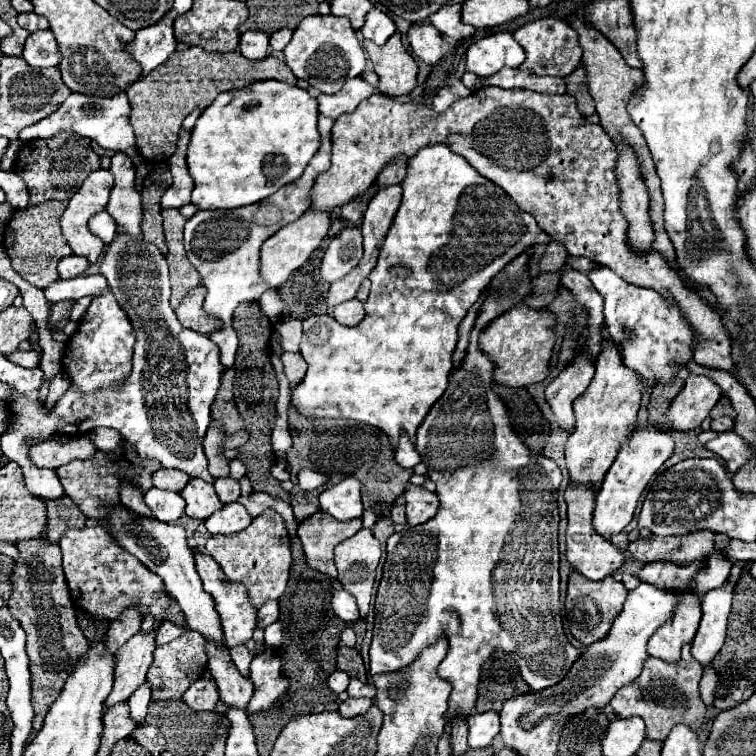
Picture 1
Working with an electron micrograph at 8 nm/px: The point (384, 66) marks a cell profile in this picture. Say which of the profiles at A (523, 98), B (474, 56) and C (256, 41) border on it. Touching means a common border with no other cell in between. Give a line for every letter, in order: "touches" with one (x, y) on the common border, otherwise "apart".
A: touches (389, 95)
B: apart
C: apart

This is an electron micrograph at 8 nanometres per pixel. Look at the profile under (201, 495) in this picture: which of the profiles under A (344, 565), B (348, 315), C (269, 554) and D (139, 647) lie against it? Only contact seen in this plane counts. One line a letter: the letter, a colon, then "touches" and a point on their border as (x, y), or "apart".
A: apart
B: apart
C: apart
D: apart

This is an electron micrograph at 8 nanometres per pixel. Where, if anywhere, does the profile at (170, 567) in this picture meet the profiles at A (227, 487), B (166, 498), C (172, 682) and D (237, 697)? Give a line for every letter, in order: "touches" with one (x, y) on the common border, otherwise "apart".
A: apart
B: touches (163, 521)
C: touches (198, 633)
D: touches (216, 645)

